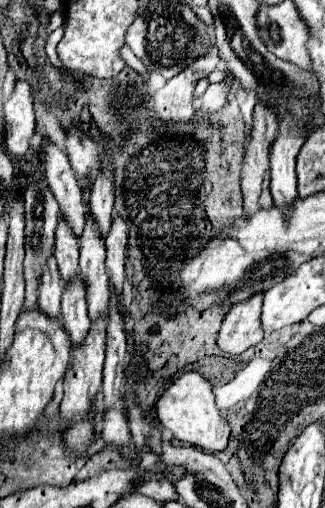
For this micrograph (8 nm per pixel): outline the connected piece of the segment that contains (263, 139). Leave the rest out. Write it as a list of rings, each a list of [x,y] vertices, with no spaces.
[[[256,104],[254,120],[252,120],[250,146],[246,150],[244,168],[242,168],[242,194],[244,194],[246,216],[252,216],[258,210],[270,210],[274,206],[272,196],[270,196],[270,146],[274,144],[276,134],[278,134],[278,118],[266,106]]]

